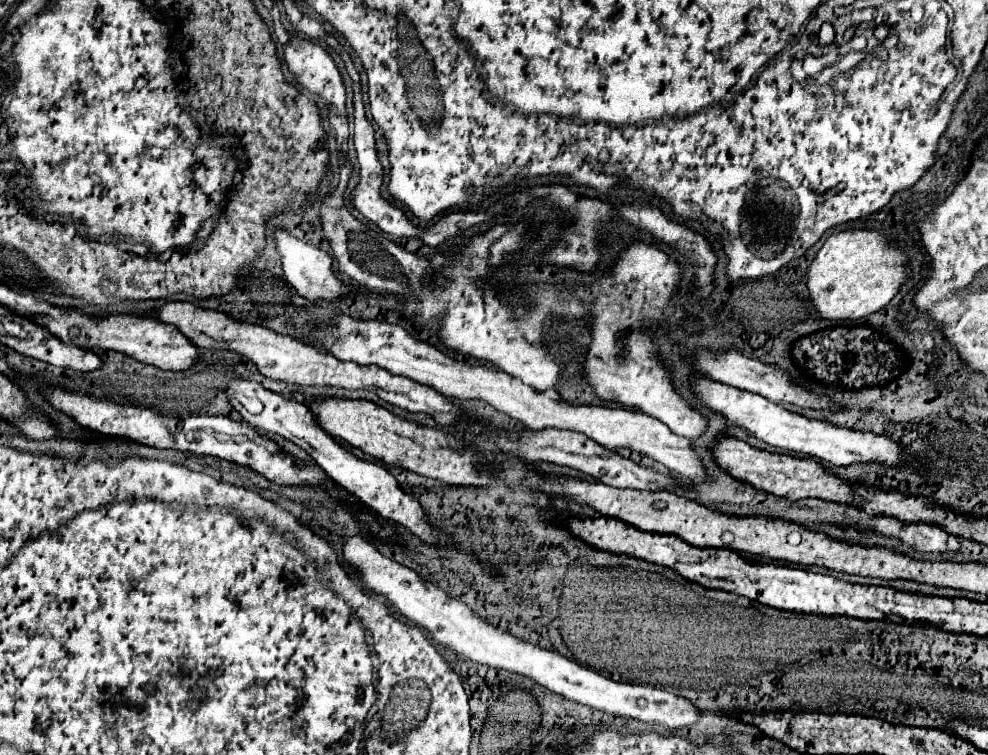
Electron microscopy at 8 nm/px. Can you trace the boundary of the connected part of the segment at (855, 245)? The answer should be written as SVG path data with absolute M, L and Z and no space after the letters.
M847 230L839 232L827 238L827 242L821 246L817 256L807 268L807 290L813 302L815 312L823 320L865 320L869 314L881 310L889 304L889 300L897 294L899 286L905 282L909 270L907 270L907 258L903 252L899 252L893 244L887 242L885 236L871 230Z

